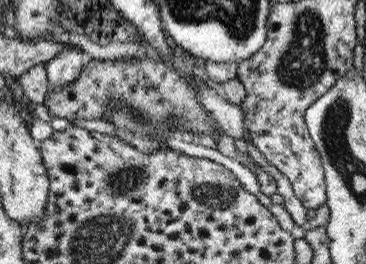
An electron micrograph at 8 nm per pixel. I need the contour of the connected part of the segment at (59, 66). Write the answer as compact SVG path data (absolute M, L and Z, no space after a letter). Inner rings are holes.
M71 48L61 50L44 62L44 68L50 88L67 85L81 73L81 50Z

